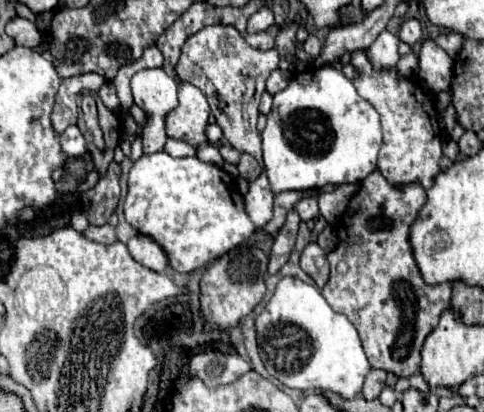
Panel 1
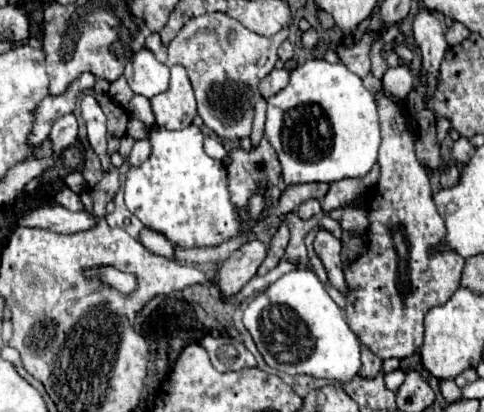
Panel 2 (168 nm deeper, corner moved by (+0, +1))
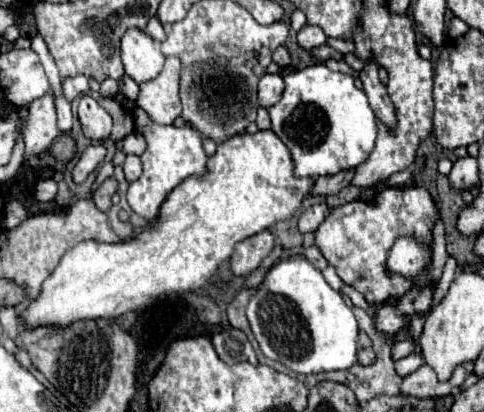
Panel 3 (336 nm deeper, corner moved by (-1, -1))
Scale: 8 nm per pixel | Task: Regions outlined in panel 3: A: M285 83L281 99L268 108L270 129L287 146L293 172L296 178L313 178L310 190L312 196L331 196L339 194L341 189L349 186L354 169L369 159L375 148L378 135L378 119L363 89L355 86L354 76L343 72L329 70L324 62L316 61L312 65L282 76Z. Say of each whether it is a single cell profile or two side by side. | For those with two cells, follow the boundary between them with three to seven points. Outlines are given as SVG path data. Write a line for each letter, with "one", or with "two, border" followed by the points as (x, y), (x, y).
A: two, border (353, 169), (338, 171), (332, 175), (318, 175), (313, 178)

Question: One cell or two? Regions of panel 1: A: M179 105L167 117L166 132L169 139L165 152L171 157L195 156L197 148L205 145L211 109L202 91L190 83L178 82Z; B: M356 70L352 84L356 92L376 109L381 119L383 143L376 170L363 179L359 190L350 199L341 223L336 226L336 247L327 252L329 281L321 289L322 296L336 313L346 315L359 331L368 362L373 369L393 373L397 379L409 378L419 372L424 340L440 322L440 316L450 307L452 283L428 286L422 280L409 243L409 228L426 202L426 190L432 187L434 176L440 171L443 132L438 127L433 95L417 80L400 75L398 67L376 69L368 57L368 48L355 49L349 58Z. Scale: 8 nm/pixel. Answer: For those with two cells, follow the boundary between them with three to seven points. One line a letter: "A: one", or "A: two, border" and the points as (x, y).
A: two, border (169, 138), (184, 140), (196, 148)
B: two, border (376, 170), (394, 186), (404, 186), (411, 182), (417, 182), (425, 190)

